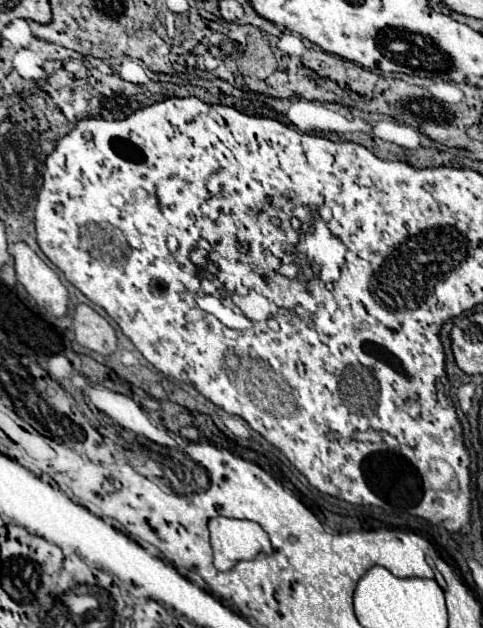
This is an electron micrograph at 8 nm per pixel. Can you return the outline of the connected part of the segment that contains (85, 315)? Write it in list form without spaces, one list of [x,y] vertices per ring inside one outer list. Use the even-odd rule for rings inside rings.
[[[81,303],[75,307],[73,327],[75,327],[75,337],[79,345],[99,355],[111,355],[117,349],[115,329],[89,305]]]

